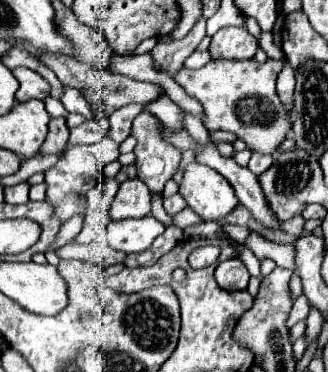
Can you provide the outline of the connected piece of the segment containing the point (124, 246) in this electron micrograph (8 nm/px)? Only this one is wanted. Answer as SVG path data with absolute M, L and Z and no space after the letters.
M149 216L143 218L129 218L129 220L113 221L107 226L108 244L115 250L143 252L147 250L157 236L161 236L165 226Z

